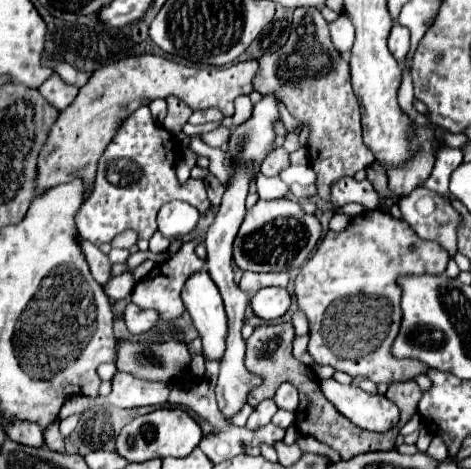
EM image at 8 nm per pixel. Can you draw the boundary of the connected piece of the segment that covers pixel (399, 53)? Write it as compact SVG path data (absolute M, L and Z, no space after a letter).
M401 24L393 26L393 30L389 34L389 50L397 62L405 60L405 54L409 50L409 30L405 30L405 26L401 26Z

